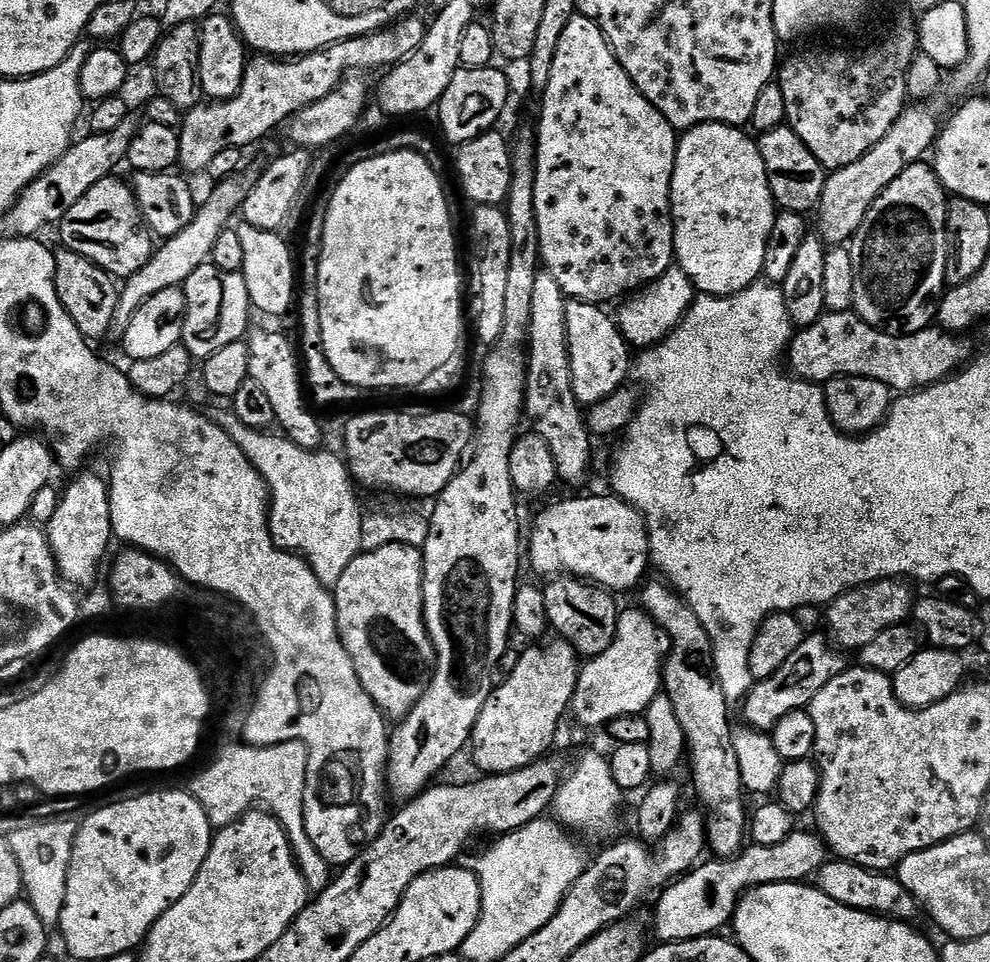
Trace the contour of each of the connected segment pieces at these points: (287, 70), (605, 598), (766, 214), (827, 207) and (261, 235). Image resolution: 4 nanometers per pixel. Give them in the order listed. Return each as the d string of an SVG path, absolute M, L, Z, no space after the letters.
M409 14L401 16L398 20L393 20L392 23L387 24L385 28L380 28L377 32L371 32L365 36L355 36L354 38L346 38L342 42L334 42L328 45L327 48L320 48L317 52L307 52L304 56L297 56L295 58L277 58L275 56L266 56L263 54L256 54L251 57L246 66L246 74L242 78L242 90L238 90L238 94L234 94L234 98L229 100L217 100L215 102L201 102L195 108L187 109L186 115L183 117L182 123L178 129L180 134L180 163L179 167L185 173L200 172L203 173L210 166L210 161L227 148L239 148L241 150L247 149L247 144L256 144L263 136L268 136L276 127L287 125L288 121L292 119L292 115L300 112L306 106L310 106L314 102L318 102L322 98L326 98L326 94L330 94L336 87L343 82L345 76L350 76L359 73L361 70L368 70L364 68L384 68L383 70L391 70L396 65L401 64L406 58L410 58L410 54L414 54L414 50L418 50L418 46L422 46L422 38L426 38L428 33L429 21L423 20L422 17L416 16L417 14Z
M561 574L549 579L543 585L543 590L546 594L546 614L551 631L559 639L565 640L576 651L577 657L591 658L602 654L602 650L606 650L606 646L610 646L610 642L614 642L614 634L618 630L618 618L621 609L616 608L617 597L609 589L599 587L583 578Z
M700 124L687 129L676 145L672 175L674 260L690 278L697 293L706 296L735 296L761 279L766 262L766 242L770 242L770 230L774 230L778 215L759 143L744 131L743 127L731 124Z
M916 102L905 107L898 122L894 122L890 134L886 134L886 138L882 138L882 142L874 146L874 150L858 158L858 162L839 168L825 179L822 198L818 205L818 235L825 245L847 245L855 236L858 226L862 226L862 218L866 218L870 206L882 194L882 190L886 190L886 186L890 186L890 182L894 182L894 178L898 178L898 174L902 174L906 166L921 163L927 157L924 156L927 152L929 155L942 127L942 120L936 117L932 106L928 102Z
M245 223L236 228L236 233L242 242L243 273L253 309L257 313L265 312L268 316L284 316L291 308L293 311L294 297L298 292L298 264L283 235L280 232L263 232Z

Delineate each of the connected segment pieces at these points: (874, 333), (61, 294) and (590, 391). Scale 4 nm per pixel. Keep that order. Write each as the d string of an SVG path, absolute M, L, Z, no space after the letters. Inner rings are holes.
M855 311L828 312L818 322L808 328L799 329L793 335L786 353L786 364L799 379L807 380L809 384L823 386L839 376L861 376L882 382L891 388L893 393L907 394L928 388L939 380L947 380L957 370L965 367L969 363L970 355L968 356L968 344L964 339L963 335L953 334L939 326L929 326L909 336L891 336L888 332L869 326Z
M61 247L56 252L54 286L58 290L58 298L62 302L62 306L66 306L66 314L70 314L70 318L74 318L74 322L85 340L97 342L96 340L100 340L104 335L112 332L114 310L118 310L120 288L117 281L106 270L102 270L92 260L82 258L82 254Z
M569 299L566 306L566 330L570 342L570 370L574 374L574 394L582 406L591 406L610 398L614 390L625 387L627 376L630 376L630 345L620 333L619 323L607 316L605 309L599 304L591 304L585 300Z

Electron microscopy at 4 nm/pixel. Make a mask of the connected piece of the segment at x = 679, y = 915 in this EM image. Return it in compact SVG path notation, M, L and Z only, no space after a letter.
M797 830L775 846L753 843L745 847L739 856L708 858L697 863L690 872L684 873L660 896L656 913L650 920L650 928L656 931L657 941L677 944L680 940L693 940L719 933L727 929L736 914L744 893L767 884L798 884L815 877L830 853L815 831Z

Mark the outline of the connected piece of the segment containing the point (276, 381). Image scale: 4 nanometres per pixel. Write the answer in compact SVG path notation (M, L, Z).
M264 328L255 332L256 329L246 340L250 350L250 370L248 371L250 379L259 382L270 398L279 431L298 446L319 449L321 447L320 424L316 421L315 414L311 412L313 409L306 403L306 388L302 383L302 360L298 355L297 345L293 341L292 345L280 332L267 332Z

